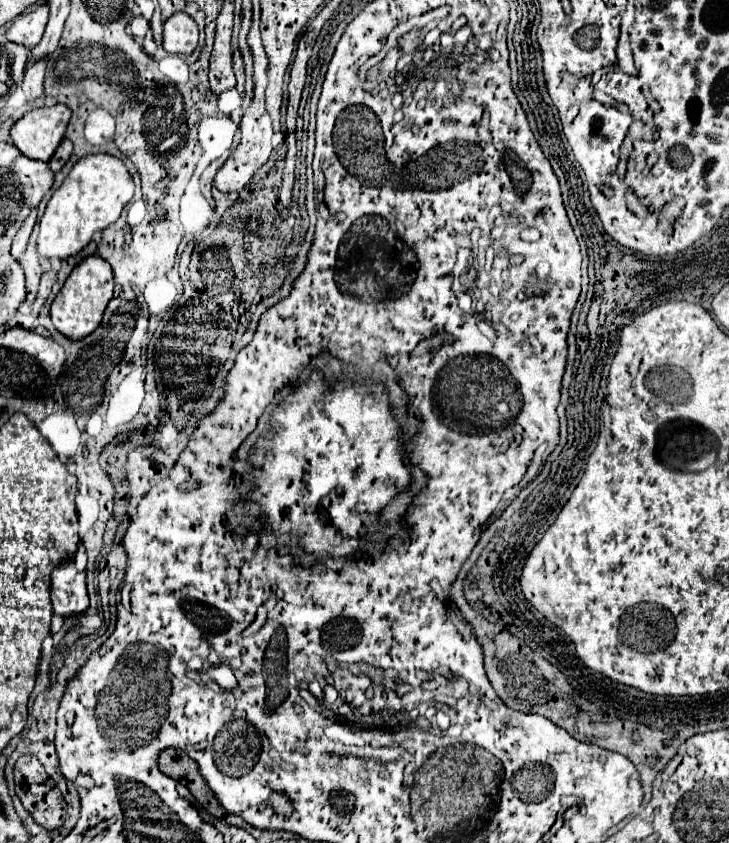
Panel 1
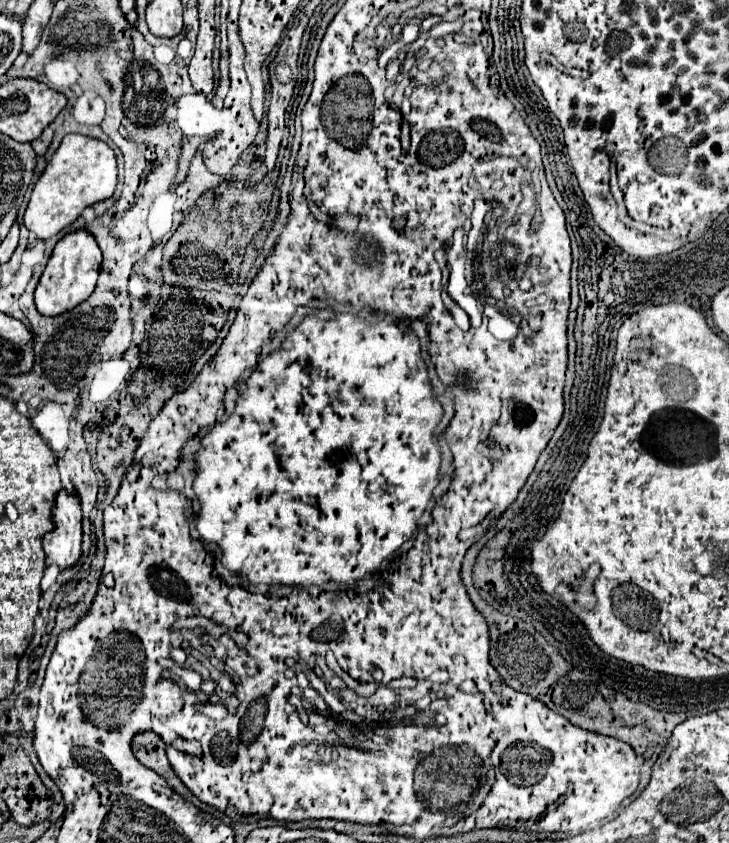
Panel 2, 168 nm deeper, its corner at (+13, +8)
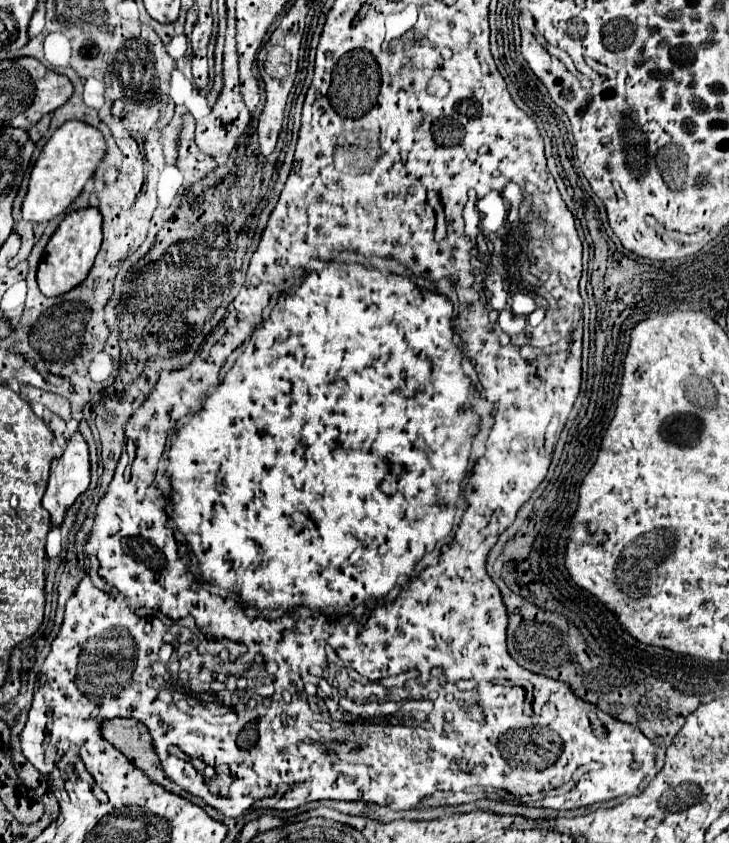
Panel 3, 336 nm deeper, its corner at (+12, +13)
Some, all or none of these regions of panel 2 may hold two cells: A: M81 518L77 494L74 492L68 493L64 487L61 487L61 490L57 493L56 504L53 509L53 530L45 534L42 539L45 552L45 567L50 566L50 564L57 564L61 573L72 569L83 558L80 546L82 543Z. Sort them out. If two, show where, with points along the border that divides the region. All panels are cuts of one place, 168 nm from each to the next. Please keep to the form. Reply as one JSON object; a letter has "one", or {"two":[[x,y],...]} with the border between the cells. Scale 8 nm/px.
{"A":"one"}

